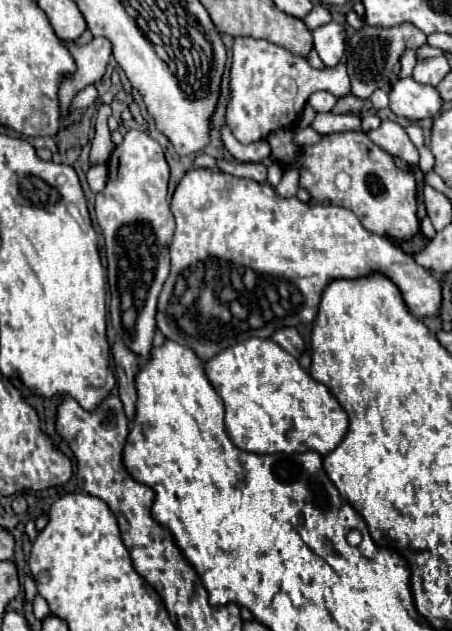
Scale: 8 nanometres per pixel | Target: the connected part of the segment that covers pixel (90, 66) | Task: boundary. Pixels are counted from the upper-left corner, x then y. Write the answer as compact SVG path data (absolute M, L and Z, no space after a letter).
M95 37L89 45L85 47L77 47L75 43L65 43L71 51L71 55L75 57L77 63L77 73L73 77L67 77L65 83L59 89L59 99L61 99L61 107L63 111L67 111L73 95L83 89L85 85L91 85L95 81L99 81L105 75L113 45L109 39L105 37Z

